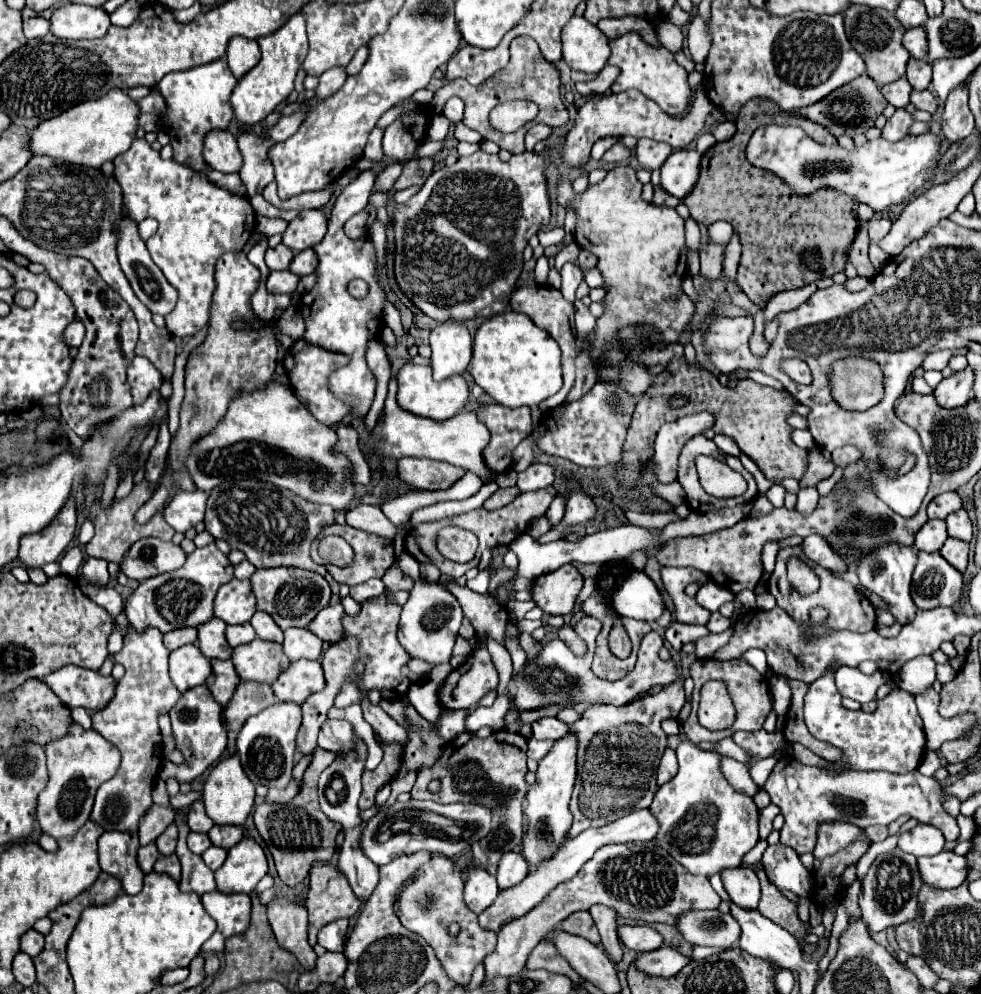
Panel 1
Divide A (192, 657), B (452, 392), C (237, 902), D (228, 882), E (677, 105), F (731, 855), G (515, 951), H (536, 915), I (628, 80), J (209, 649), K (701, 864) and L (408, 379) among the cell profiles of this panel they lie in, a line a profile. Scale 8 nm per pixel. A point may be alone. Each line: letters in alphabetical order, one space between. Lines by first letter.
A
B L
C
D
E I
F K
G H
J

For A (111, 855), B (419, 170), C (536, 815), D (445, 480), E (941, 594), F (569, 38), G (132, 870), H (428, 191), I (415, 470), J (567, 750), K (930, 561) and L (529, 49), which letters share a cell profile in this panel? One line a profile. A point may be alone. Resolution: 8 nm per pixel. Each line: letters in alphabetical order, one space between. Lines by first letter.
A G
B
C J
D I
E K
F
H
L

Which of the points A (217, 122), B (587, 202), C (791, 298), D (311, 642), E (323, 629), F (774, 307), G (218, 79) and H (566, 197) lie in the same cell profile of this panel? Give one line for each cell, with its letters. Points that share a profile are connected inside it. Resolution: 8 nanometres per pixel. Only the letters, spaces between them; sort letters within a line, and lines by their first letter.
A G
B H
C F
D
E

